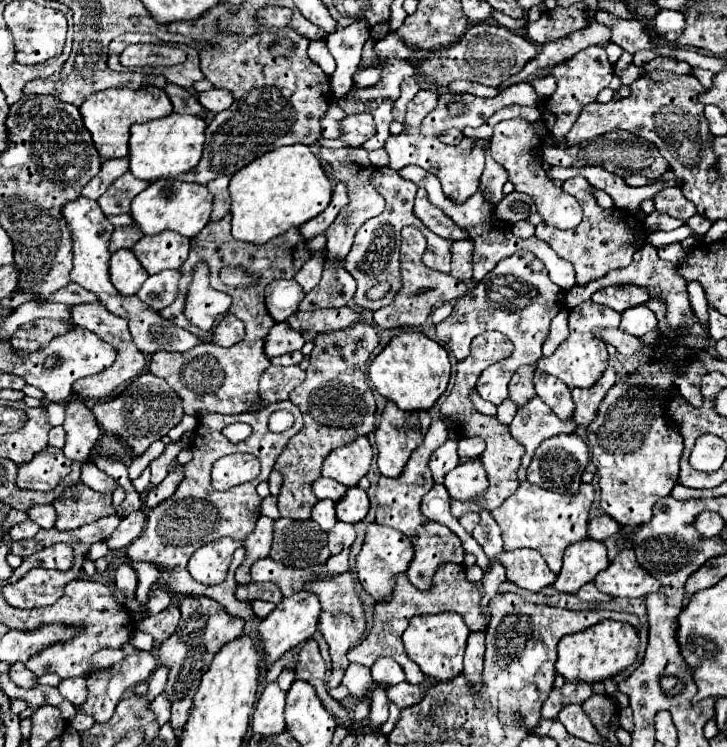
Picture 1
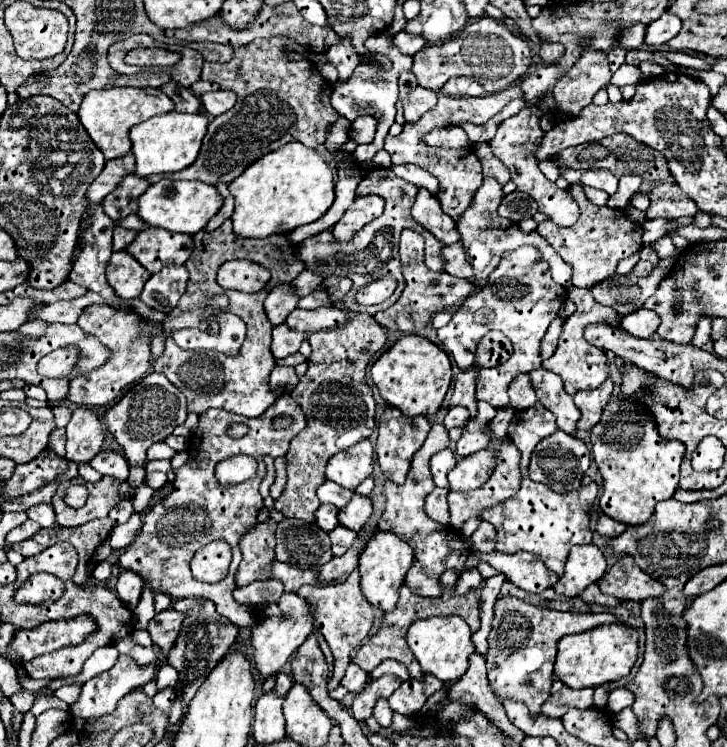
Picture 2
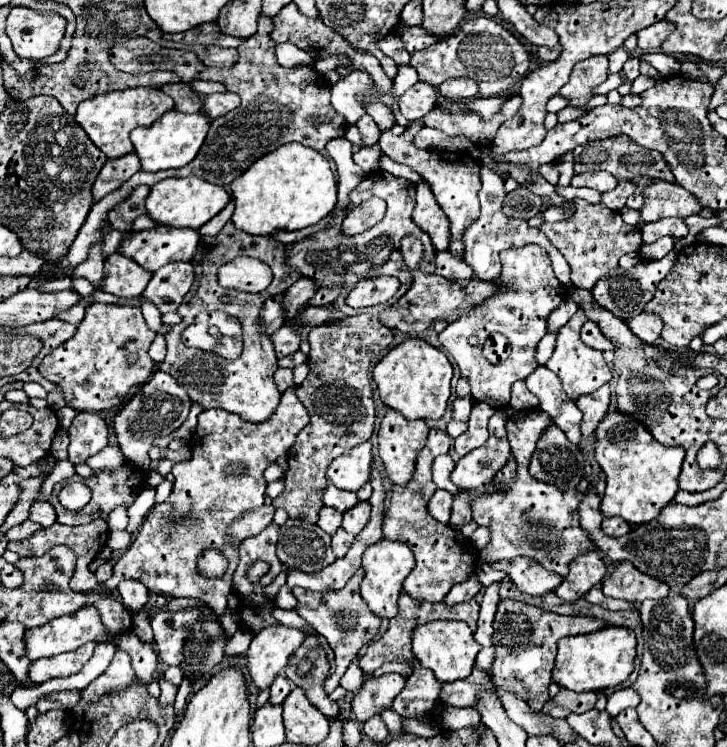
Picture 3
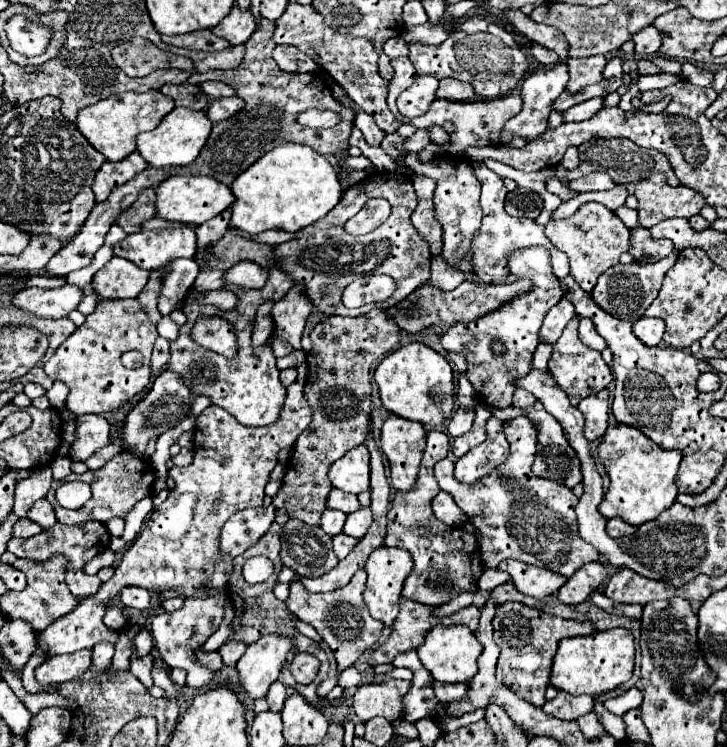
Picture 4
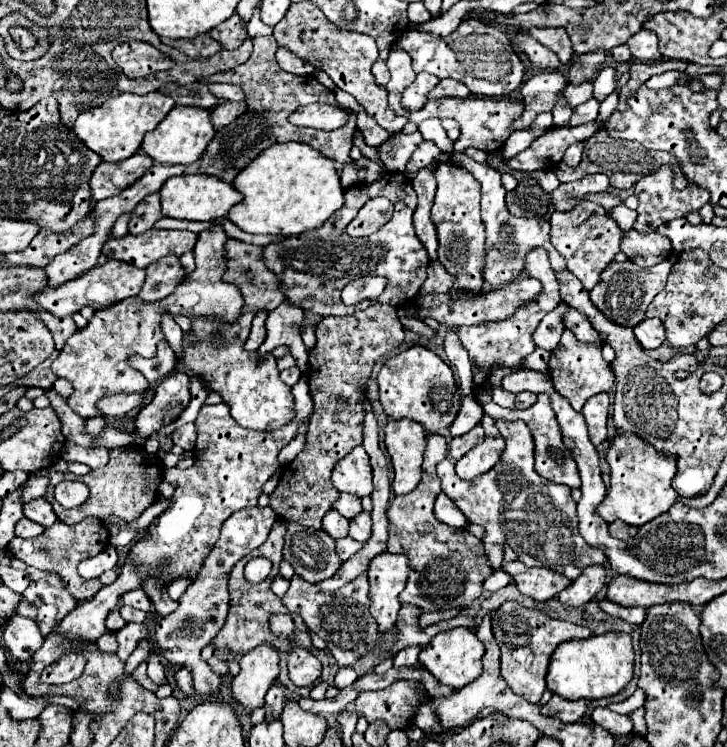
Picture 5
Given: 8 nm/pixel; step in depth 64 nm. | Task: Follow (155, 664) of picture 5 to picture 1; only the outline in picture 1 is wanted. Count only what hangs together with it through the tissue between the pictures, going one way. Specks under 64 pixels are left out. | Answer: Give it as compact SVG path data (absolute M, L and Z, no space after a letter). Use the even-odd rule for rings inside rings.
M166 694L156 696L156 698L152 700L152 704L150 704L150 710L152 710L152 712L156 712L160 726L162 726L162 724L166 724L166 722L170 720L170 700L166 698Z

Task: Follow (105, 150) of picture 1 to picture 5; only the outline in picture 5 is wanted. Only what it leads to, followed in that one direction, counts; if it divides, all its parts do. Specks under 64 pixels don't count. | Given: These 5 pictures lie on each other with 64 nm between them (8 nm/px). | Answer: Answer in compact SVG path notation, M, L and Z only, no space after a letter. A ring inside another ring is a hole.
M150 92L144 96L120 94L116 98L110 98L106 104L80 114L74 124L74 132L78 140L82 140L104 162L122 162L138 152L144 134L154 130L174 108L174 104L176 102L170 96L164 96L160 92Z

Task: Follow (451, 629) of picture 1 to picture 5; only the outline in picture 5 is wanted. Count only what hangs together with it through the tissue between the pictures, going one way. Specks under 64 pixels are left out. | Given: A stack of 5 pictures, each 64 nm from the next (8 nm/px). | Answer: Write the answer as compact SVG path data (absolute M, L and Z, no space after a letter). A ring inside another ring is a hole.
M452 628L448 632L440 632L432 638L432 642L420 652L420 662L424 664L424 668L428 672L432 672L436 676L436 680L440 684L460 690L482 674L482 656L484 656L484 644L476 638L474 630Z

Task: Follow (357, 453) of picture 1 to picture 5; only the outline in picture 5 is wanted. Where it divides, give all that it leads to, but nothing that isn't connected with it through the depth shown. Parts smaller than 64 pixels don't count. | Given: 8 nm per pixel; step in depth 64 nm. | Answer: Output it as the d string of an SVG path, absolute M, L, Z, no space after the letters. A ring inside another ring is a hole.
M368 462L366 464L344 464L336 466L336 470L332 472L332 484L340 490L340 492L348 492L354 496L370 496L372 494L372 472Z

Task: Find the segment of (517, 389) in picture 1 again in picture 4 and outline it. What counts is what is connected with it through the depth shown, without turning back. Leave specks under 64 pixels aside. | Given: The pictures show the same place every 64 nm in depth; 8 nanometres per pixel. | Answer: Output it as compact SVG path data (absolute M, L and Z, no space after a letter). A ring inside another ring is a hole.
M526 390L514 392L514 406L518 406L518 408L528 408L528 406L532 406L534 402L536 402L536 398L534 398L530 392L526 392Z

